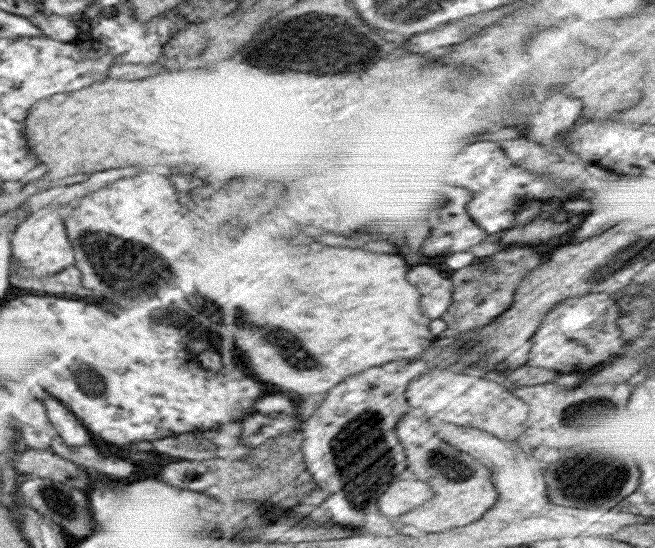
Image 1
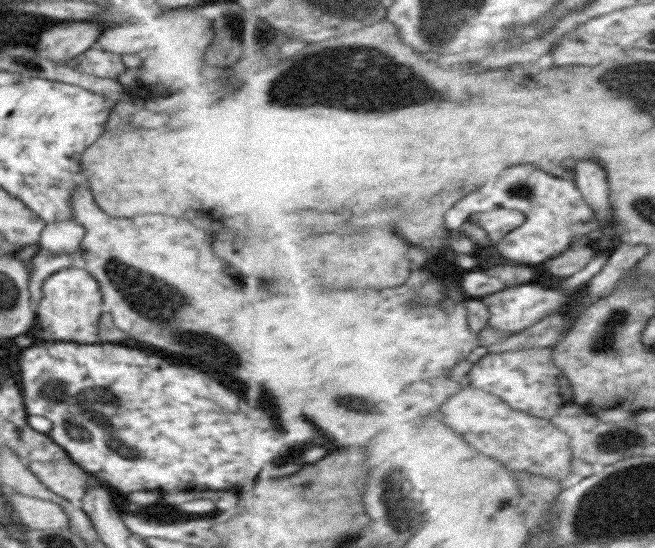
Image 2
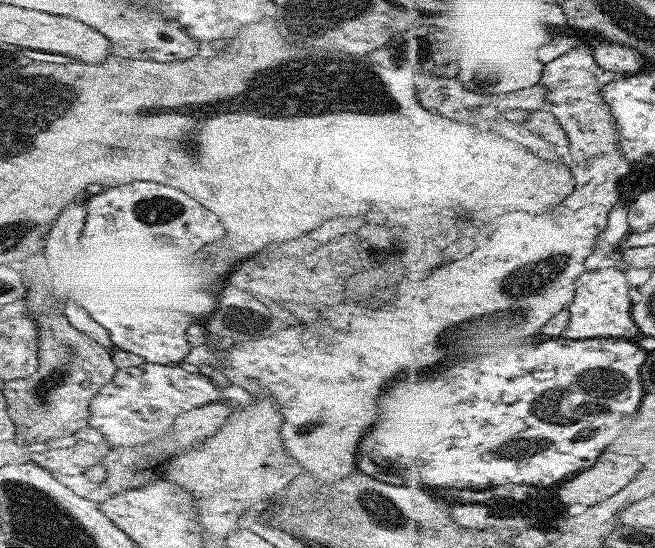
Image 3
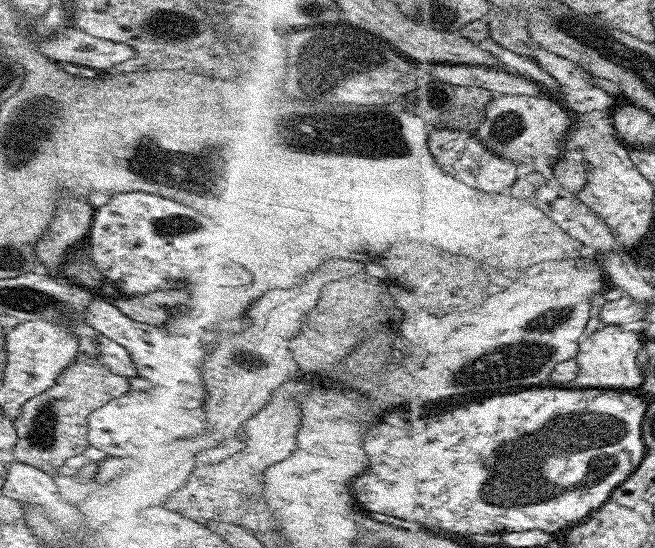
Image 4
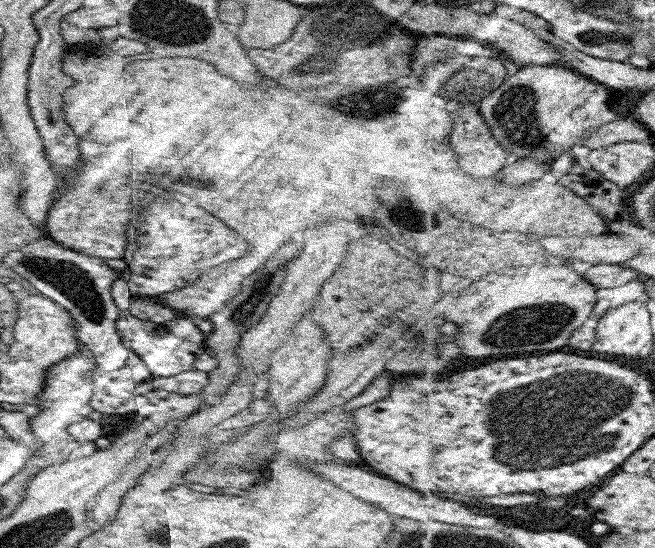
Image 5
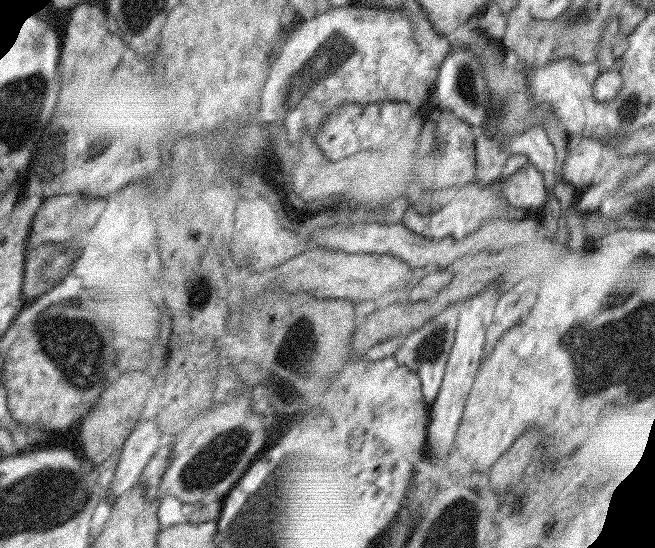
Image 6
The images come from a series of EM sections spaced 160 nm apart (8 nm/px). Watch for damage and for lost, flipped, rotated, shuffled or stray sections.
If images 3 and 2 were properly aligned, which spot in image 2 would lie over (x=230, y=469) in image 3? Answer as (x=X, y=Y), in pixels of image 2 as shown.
(x=439, y=451)

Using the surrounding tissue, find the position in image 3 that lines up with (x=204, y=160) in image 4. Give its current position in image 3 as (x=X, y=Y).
(x=186, y=144)

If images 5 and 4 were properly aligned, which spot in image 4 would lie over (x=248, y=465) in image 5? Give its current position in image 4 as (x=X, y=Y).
(x=233, y=494)

